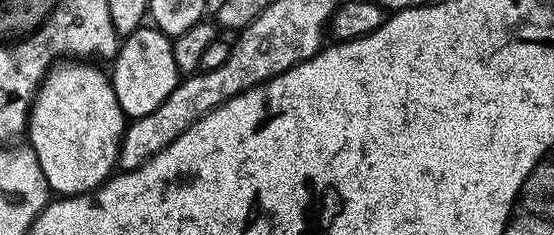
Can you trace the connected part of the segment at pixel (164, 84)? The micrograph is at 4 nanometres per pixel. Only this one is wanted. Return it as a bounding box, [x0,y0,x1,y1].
[111,26,179,120]

